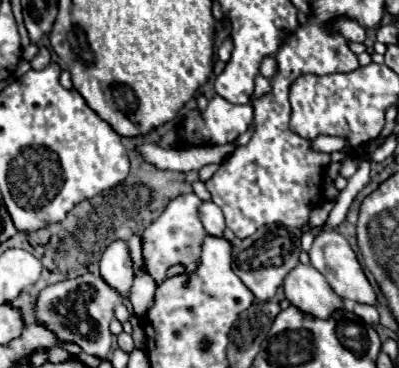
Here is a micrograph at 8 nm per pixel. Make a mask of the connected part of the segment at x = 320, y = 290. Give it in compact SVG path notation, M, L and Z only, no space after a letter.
M295 265L295 269L287 273L283 289L291 305L319 319L325 319L335 309L343 307L343 301L335 295L325 277L313 265Z

